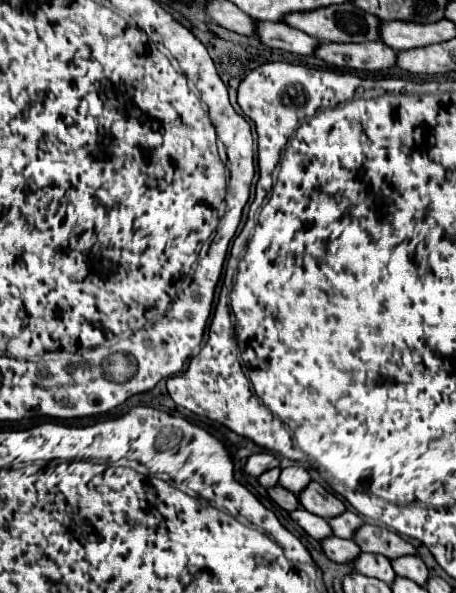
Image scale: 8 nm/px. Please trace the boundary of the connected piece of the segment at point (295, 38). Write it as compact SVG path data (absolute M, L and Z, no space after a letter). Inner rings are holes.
M257 21L257 39L271 49L291 51L295 55L311 55L313 47L317 47L319 43L299 29L273 21Z

